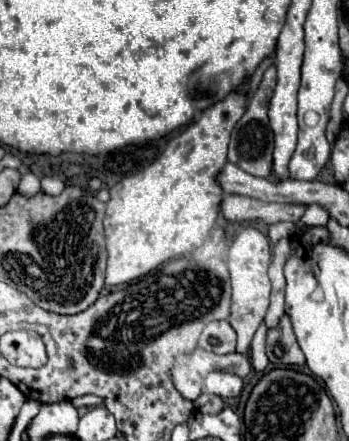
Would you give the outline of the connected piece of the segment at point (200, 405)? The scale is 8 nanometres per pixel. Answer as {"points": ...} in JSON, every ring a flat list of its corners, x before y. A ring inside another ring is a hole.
{"points":[[201,394,197,400,195,400,195,408,199,412,205,412,205,414,213,414,213,412,219,412,223,408,223,398,215,396,215,394]]}

